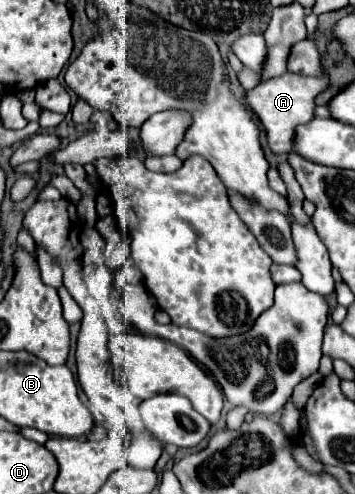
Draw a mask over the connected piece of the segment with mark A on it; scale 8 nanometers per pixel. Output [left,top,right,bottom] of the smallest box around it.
[245,72,327,154]

